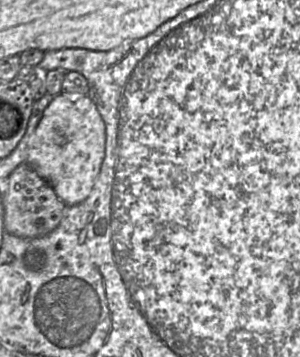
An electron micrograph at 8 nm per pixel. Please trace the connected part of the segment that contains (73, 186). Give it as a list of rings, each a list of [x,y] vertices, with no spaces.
[[[60,93],[43,112],[26,163],[53,187],[65,206],[74,206],[91,193],[104,159],[105,140],[105,124],[93,100],[88,95]]]

